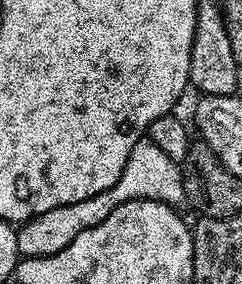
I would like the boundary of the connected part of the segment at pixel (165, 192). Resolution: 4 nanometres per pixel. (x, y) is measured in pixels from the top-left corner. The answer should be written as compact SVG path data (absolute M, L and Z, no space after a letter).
M144 137L132 149L132 153L124 165L124 173L120 173L120 181L116 181L116 185L112 185L112 189L108 189L88 201L52 209L28 223L21 224L17 228L19 256L39 259L45 255L58 255L60 249L64 249L76 236L84 233L84 229L100 225L100 221L104 221L104 217L108 217L108 213L112 209L124 205L124 201L151 199L178 205L178 202L181 204L185 197L179 164L172 157L168 157L168 154L164 153L160 146L154 144L149 137Z

